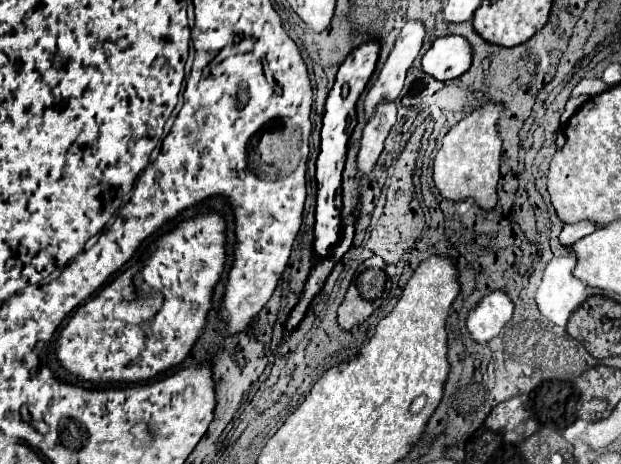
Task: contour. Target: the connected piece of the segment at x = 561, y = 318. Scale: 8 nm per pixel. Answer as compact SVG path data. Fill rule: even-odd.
M556 256L544 270L542 284L536 292L540 312L558 326L566 326L570 314L588 298L588 286L572 276L576 256Z

